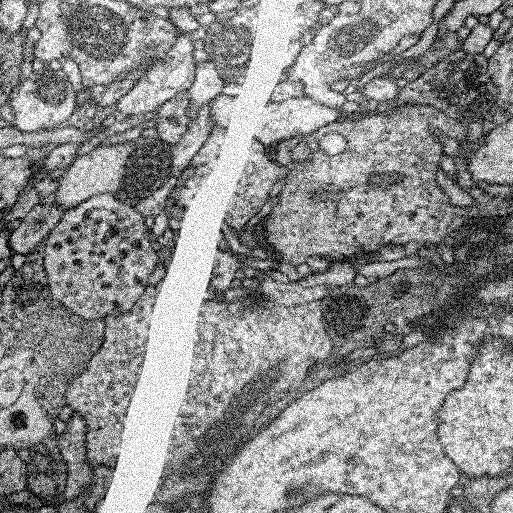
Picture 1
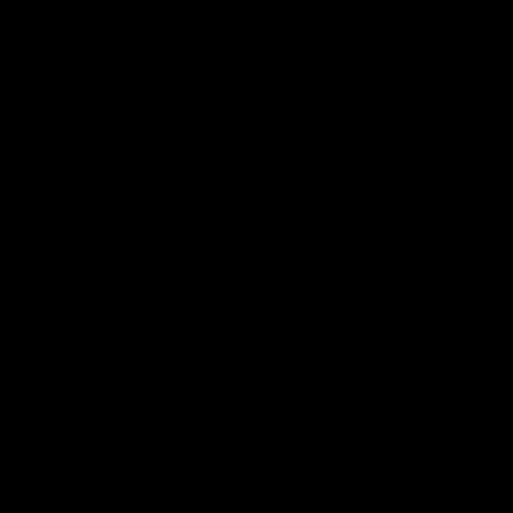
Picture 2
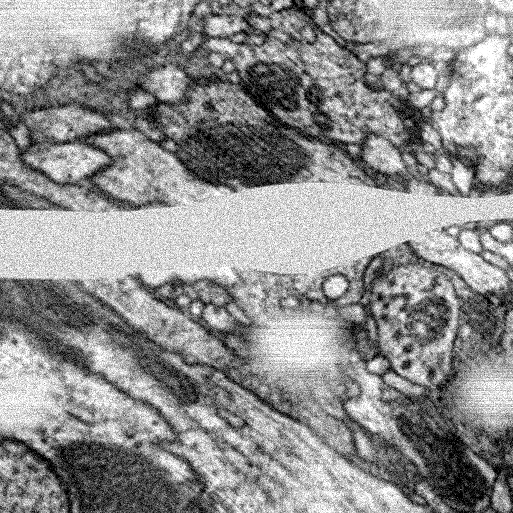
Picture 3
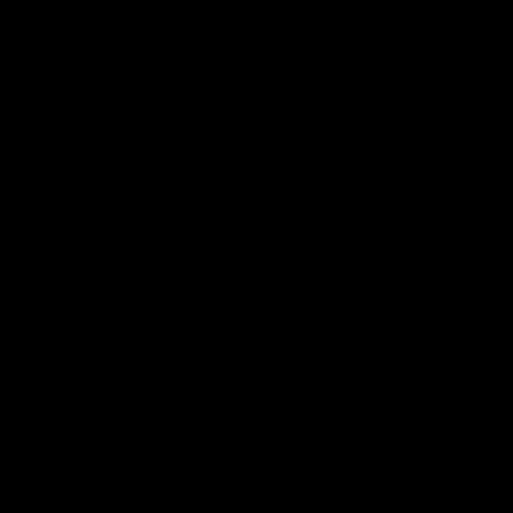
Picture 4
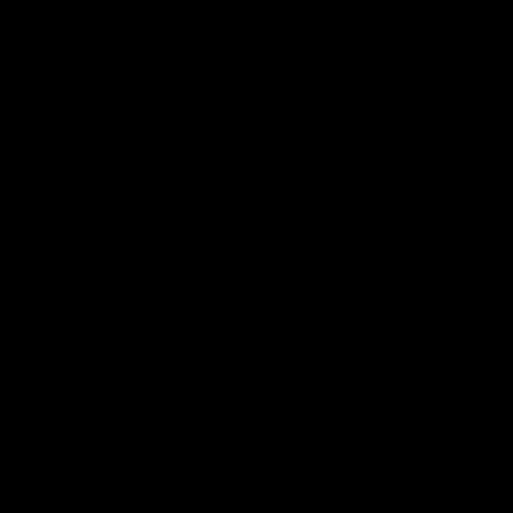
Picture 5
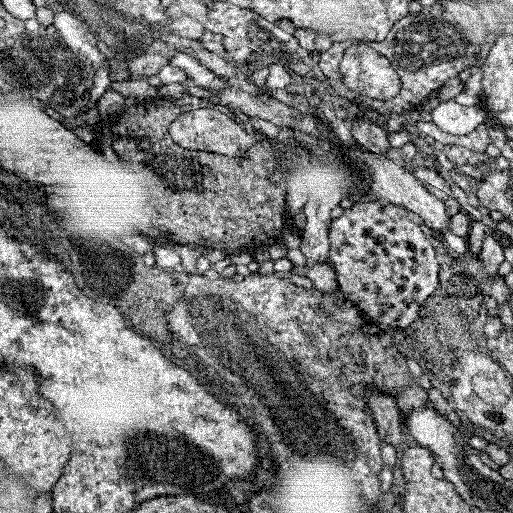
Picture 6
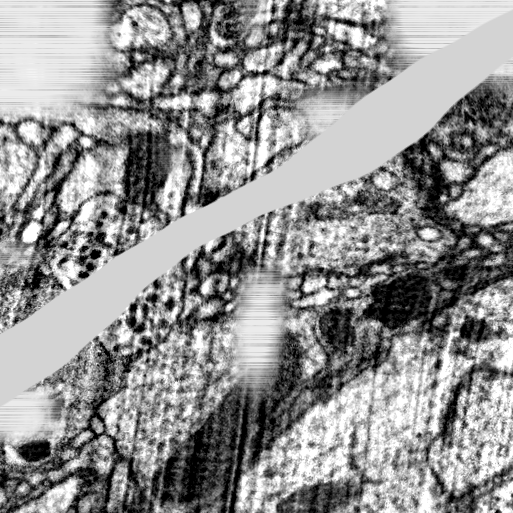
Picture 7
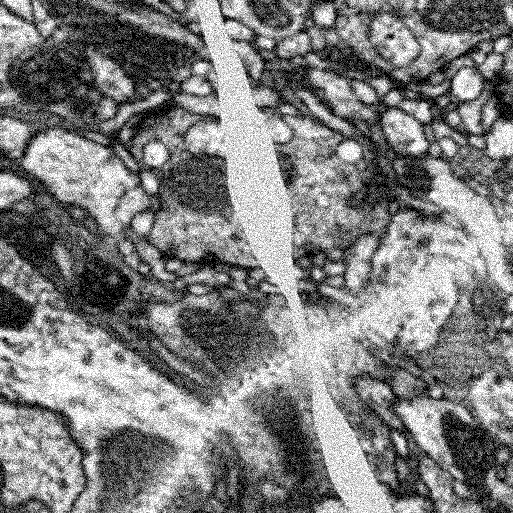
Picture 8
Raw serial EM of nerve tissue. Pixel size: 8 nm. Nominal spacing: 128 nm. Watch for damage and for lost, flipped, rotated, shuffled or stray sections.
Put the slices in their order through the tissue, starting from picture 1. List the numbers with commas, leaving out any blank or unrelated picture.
1, 7, 6, 8, 3

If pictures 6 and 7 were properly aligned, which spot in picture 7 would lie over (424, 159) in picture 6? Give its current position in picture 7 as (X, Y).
(87, 120)

